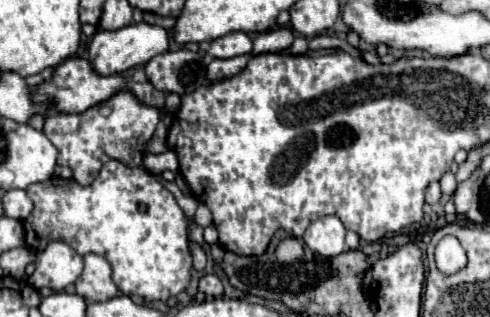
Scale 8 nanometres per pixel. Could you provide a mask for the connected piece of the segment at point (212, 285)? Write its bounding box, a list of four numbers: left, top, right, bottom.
[200,274,224,296]

